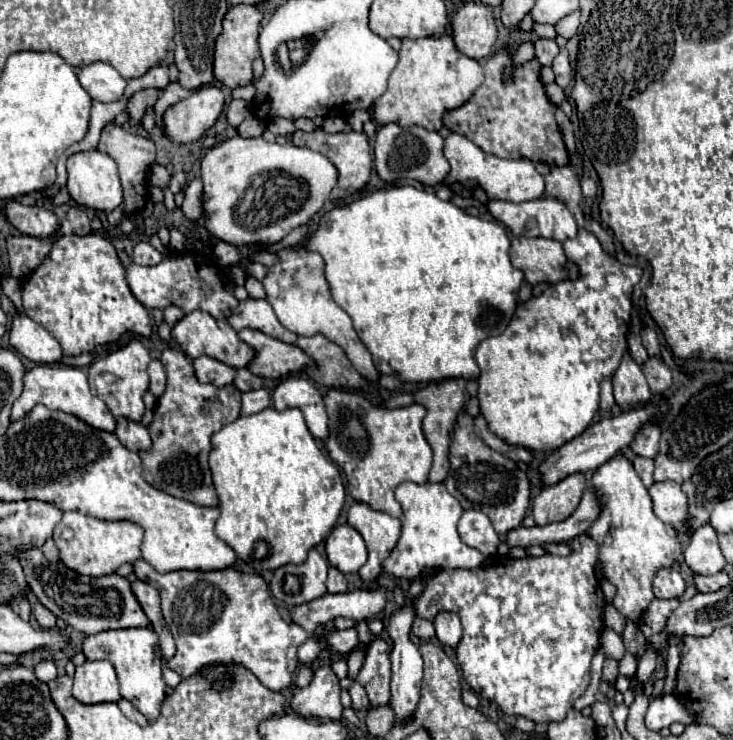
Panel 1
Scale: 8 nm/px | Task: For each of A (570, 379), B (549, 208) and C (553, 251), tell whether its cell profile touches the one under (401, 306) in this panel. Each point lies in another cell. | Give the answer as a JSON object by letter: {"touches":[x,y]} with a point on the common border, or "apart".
{"A":{"touches":[485,338]},"B":{"touches":[504,226]},"C":{"touches":[511,260]}}

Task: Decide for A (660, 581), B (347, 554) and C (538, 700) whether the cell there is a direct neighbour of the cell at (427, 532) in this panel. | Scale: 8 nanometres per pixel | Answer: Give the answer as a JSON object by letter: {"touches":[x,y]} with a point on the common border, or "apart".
{"A":"apart","B":"apart","C":{"touches":[462,568]}}

